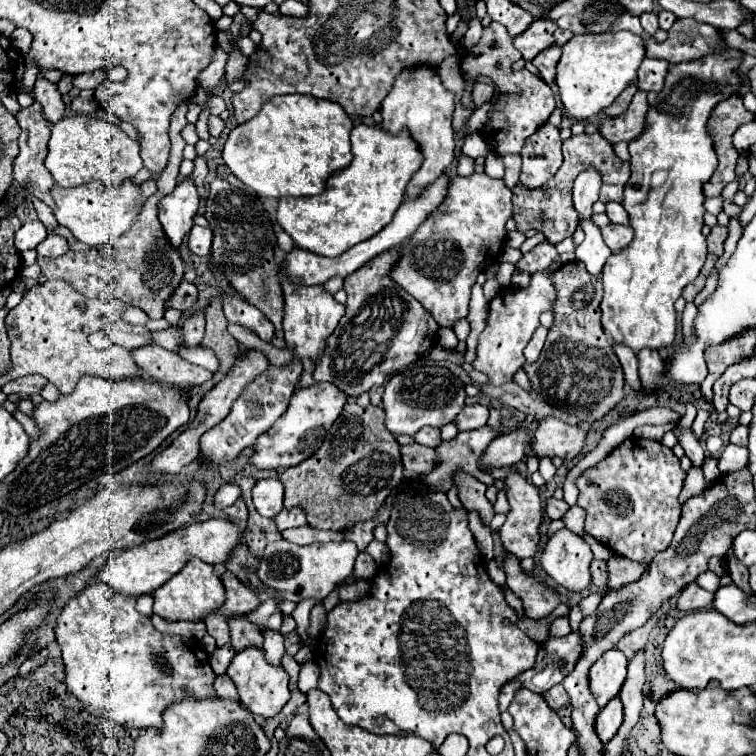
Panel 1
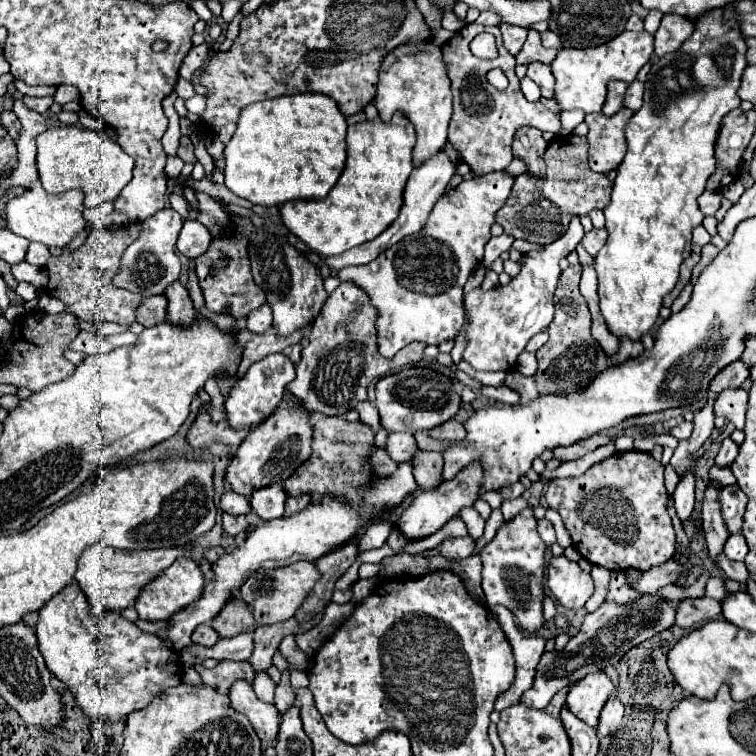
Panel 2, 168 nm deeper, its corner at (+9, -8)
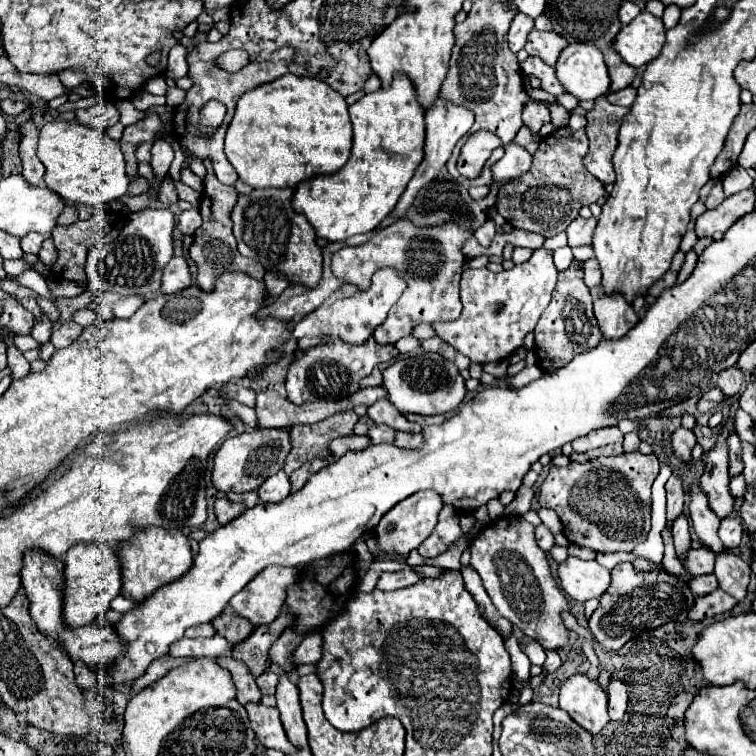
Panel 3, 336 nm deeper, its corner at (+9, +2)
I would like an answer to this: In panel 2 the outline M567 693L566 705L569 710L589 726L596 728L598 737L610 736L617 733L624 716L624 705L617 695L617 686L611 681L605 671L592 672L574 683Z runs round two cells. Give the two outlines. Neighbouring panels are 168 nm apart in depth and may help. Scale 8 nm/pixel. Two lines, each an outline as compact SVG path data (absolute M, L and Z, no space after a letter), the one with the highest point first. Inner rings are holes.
M605 671L592 672L574 683L568 692L566 705L569 710L596 728L601 709L609 697L617 694L617 686Z
M617 694L607 699L605 705L601 709L596 733L598 737L610 736L617 733L621 727L621 721L624 716L624 705Z

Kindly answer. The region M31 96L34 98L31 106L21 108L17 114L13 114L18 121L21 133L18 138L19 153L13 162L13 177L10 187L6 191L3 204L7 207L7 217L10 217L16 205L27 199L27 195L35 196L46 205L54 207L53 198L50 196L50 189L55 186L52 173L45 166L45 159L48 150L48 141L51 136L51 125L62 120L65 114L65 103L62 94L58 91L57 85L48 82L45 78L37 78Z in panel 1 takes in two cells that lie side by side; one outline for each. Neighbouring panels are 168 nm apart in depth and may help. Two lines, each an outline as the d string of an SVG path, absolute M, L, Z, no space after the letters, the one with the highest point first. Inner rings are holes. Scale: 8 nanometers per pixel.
M37 78L34 90L31 91L31 96L34 101L41 104L42 114L46 118L49 125L62 120L65 114L65 103L62 94L58 91L57 85L48 82L45 78Z
M33 102L28 108L21 108L17 114L13 114L18 121L21 133L18 138L19 153L13 162L13 177L10 187L6 191L3 204L7 207L7 217L10 217L16 205L27 199L27 195L35 196L46 205L54 207L53 198L50 196L50 189L55 186L52 173L45 166L45 159L48 150L48 141L51 136L51 125L47 123L42 114L41 104Z

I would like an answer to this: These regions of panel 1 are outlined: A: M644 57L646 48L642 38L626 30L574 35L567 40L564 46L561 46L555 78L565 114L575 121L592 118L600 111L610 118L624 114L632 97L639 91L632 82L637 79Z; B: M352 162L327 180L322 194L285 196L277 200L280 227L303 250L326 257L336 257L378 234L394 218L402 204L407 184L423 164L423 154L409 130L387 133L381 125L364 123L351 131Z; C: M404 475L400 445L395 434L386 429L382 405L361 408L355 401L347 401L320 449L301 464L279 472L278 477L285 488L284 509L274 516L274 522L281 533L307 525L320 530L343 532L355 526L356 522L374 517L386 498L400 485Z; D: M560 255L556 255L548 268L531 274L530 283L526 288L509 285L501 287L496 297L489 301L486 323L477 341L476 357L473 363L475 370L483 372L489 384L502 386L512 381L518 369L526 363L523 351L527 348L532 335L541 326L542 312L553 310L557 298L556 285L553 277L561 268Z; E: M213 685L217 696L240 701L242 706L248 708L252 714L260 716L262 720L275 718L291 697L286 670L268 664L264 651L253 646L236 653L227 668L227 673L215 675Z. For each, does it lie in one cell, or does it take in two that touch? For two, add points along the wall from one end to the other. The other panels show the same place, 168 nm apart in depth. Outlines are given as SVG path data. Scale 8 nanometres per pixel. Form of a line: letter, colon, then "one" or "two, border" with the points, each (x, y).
A: two, border (632, 84), (630, 83), (602, 110)
B: one
C: two, border (284, 508), (298, 505), (304, 511), (308, 524)
D: one
E: two, border (227, 673), (235, 686), (239, 700)

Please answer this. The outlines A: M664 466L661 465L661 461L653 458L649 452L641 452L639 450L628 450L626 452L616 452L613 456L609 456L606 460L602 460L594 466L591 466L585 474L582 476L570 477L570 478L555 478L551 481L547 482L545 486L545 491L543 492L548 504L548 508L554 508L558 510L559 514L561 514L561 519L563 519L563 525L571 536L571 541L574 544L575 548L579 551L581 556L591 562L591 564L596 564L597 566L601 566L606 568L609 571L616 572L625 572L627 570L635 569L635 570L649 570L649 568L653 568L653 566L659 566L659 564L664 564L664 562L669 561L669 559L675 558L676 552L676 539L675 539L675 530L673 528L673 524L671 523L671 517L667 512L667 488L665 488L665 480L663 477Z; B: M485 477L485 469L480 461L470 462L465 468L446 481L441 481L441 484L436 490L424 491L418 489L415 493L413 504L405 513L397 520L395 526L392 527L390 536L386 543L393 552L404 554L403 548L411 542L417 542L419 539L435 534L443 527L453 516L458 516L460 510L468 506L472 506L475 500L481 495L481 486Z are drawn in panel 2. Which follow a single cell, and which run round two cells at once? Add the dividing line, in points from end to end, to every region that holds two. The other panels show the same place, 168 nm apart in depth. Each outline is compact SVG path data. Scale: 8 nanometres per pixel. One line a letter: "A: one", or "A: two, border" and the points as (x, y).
A: one
B: two, border (394, 526), (409, 538), (418, 539)

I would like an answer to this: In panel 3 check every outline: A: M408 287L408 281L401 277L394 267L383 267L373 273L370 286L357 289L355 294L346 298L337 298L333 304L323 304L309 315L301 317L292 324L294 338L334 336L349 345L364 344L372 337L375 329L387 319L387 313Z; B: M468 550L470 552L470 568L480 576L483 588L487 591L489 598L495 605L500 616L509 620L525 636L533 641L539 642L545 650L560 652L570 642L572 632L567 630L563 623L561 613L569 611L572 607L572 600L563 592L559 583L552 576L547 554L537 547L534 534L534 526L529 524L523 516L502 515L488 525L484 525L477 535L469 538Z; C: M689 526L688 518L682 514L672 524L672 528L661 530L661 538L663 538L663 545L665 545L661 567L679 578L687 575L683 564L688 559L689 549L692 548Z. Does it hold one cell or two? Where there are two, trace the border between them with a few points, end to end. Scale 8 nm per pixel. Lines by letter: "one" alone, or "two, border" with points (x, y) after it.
A: one
B: one
C: two, border (670, 528), (675, 555), (683, 563)

